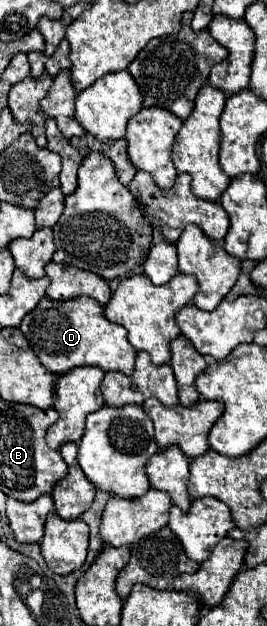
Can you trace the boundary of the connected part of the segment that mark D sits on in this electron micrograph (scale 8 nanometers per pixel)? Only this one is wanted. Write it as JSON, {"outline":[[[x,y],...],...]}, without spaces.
{"outline":[[[88,297],[72,299],[72,301],[52,301],[44,299],[32,313],[28,313],[20,325],[24,337],[28,337],[32,351],[38,355],[42,365],[54,375],[64,375],[72,367],[92,365],[104,371],[120,371],[130,375],[134,369],[136,351],[128,345],[124,329],[120,325],[112,325],[100,305]]]}

